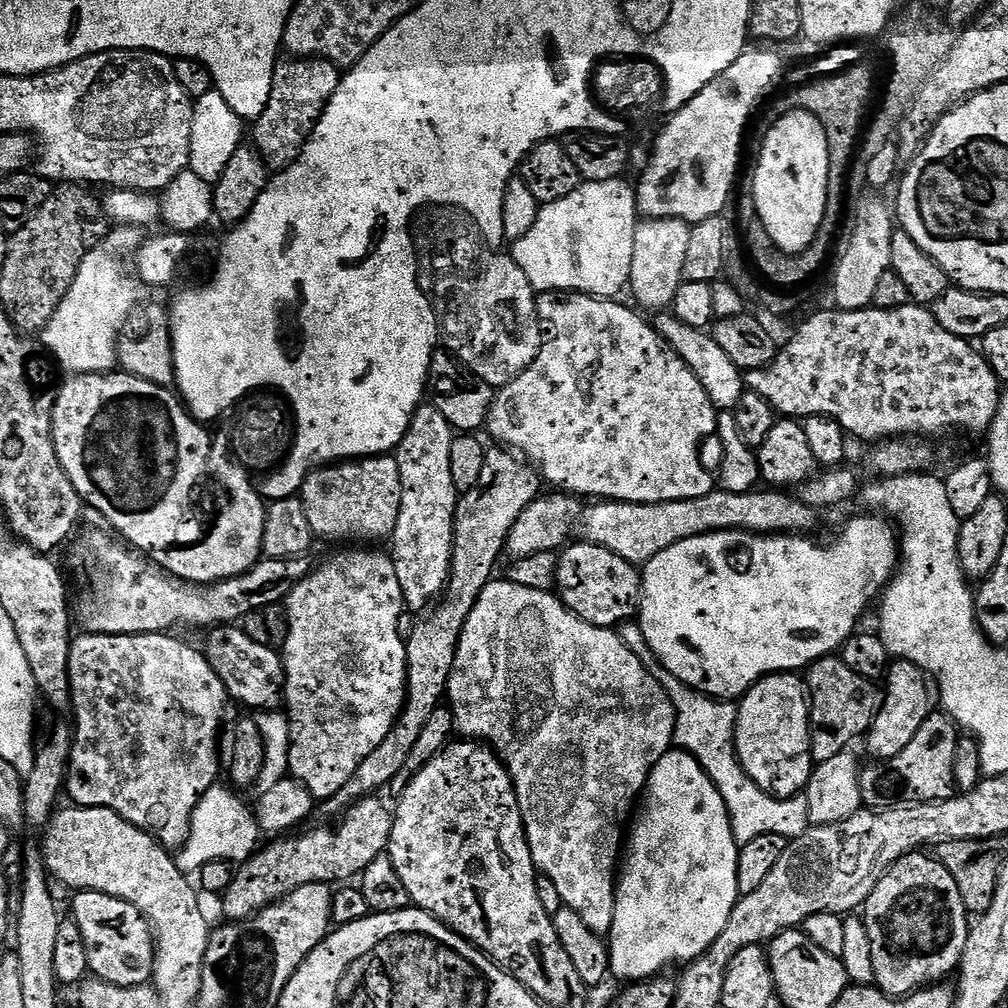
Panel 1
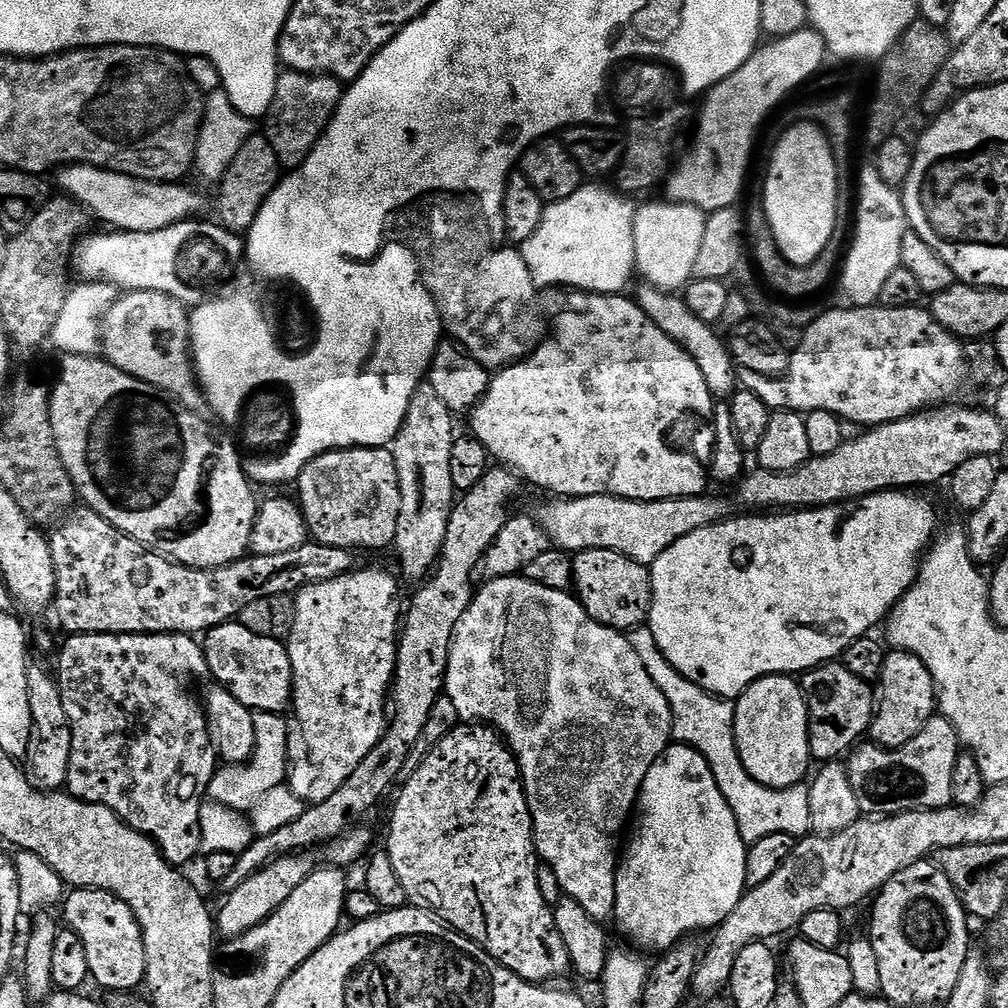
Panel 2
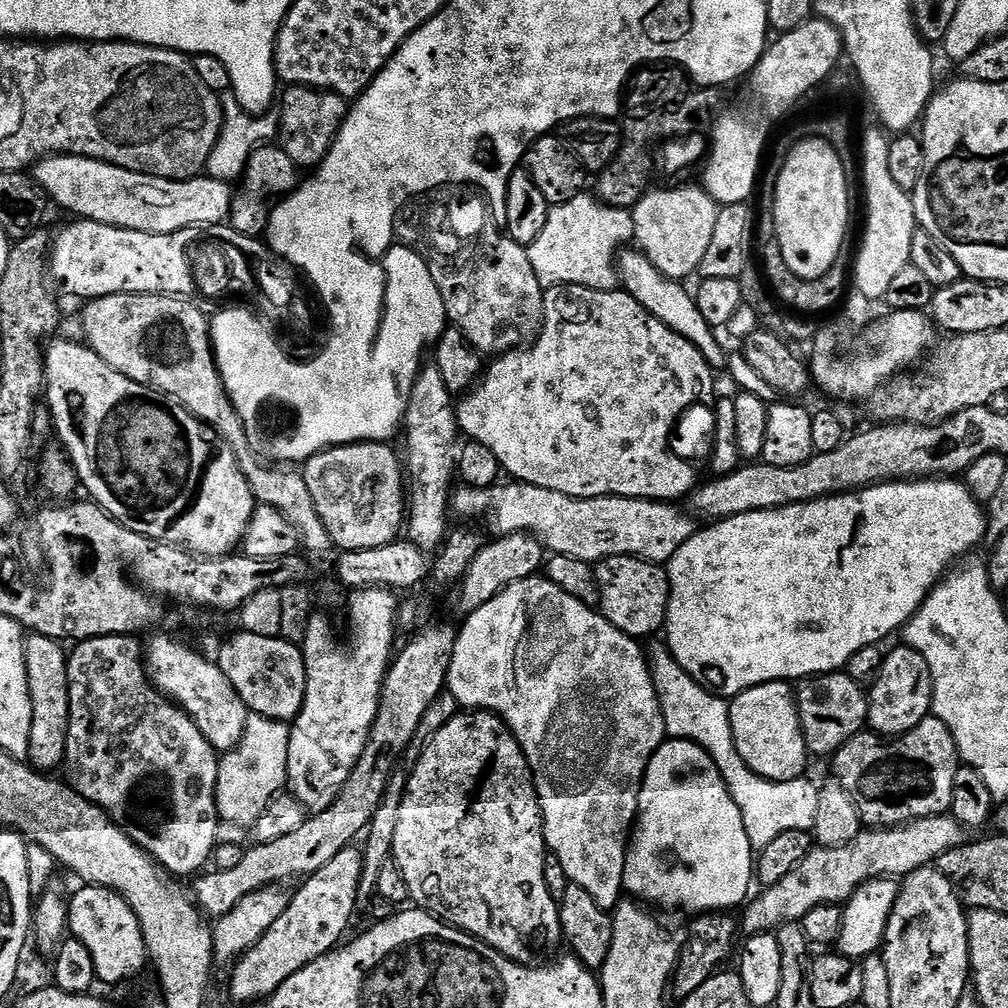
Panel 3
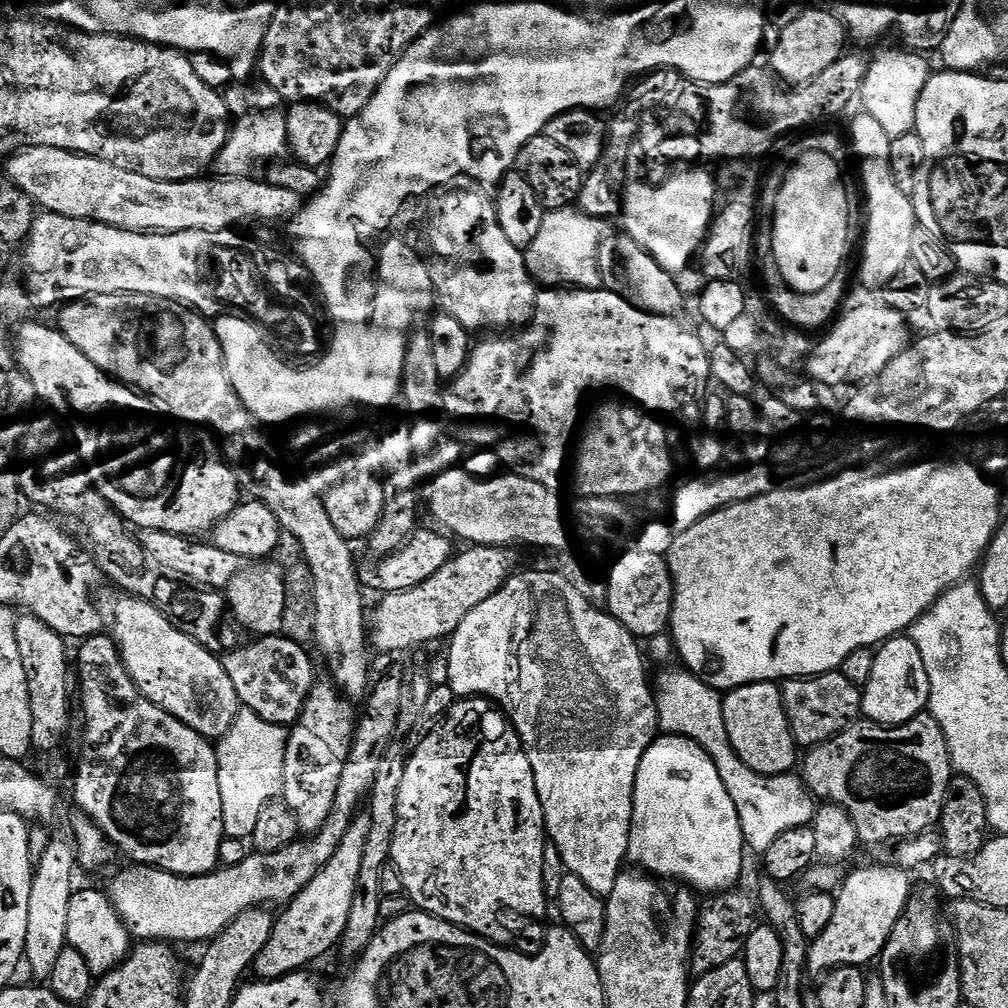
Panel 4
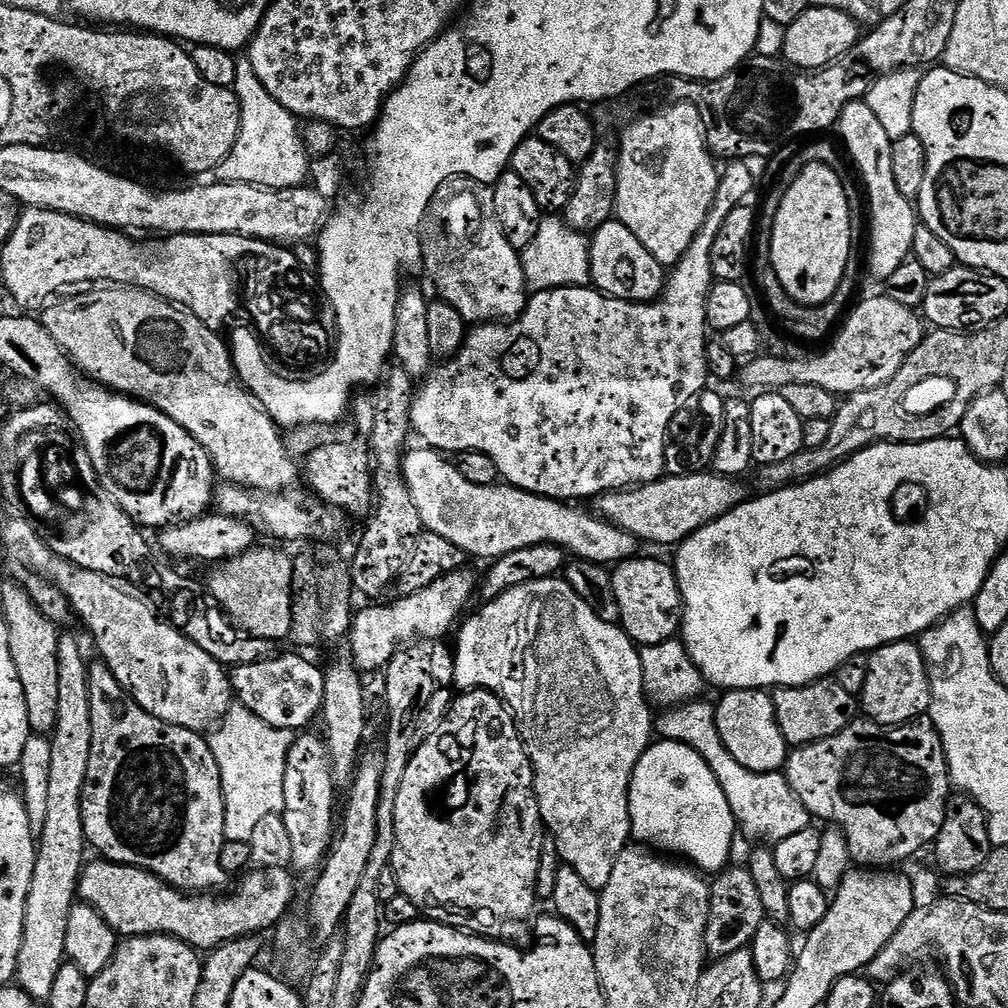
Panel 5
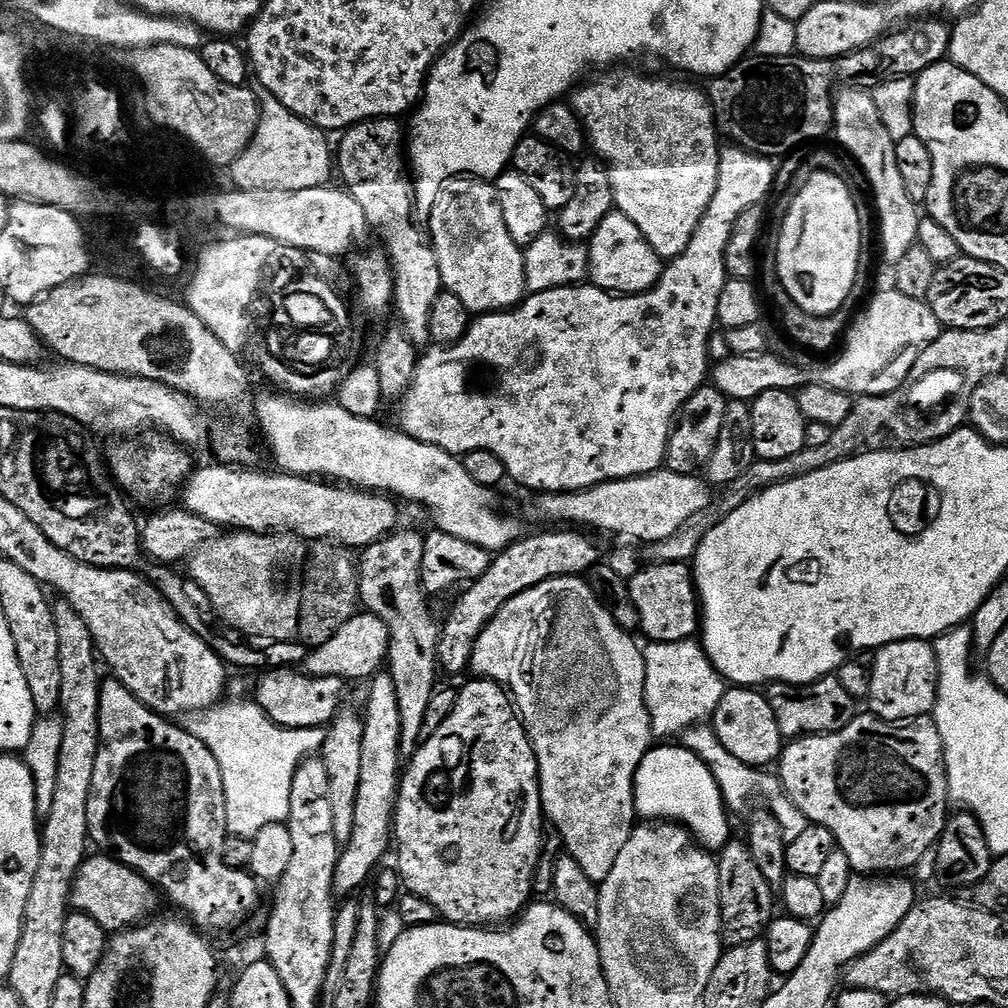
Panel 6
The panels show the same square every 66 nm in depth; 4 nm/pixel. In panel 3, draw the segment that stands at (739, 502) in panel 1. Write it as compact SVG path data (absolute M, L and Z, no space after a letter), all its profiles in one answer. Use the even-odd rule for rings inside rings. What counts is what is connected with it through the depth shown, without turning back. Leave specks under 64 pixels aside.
M497 482L490 488L460 486L450 496L451 515L464 520L481 520L493 537L527 532L537 545L545 544L549 553L581 562L603 562L609 556L634 556L653 566L664 566L698 530L697 521L687 511L679 512L676 509L679 507L672 502L631 500L625 496L575 500L533 484L507 483Z

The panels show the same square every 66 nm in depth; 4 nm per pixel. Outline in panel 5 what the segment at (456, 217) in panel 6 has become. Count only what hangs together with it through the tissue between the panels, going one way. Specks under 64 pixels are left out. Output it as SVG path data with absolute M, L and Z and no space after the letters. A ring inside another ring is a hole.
M488 220L488 232L484 232L484 236L480 236L480 240L472 244L472 252L468 252L468 268L464 268L464 276L456 276L451 270L447 270L434 285L435 291L440 292L439 299L454 306L454 310L458 310L458 314L462 314L462 318L472 326L489 322L511 322L527 308L530 299L529 289L524 283L524 271L520 265L520 252L510 246L504 232L496 232L499 225Z

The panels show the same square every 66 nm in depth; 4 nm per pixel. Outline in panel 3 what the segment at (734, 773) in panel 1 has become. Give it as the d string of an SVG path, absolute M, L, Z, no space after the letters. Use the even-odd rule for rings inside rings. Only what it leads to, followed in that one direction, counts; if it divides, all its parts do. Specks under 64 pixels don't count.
M656 680L656 691L660 698L660 709L664 715L664 730L669 737L678 740L692 740L705 752L735 753L732 741L732 727L728 721L729 701L703 688L697 680ZM752 778L749 781L745 788L734 792L734 799L744 823L746 838L753 849L759 850L770 846L774 838L782 838L788 832L811 833L815 829L816 815L822 796L816 793L815 786L808 781L808 778L777 784L759 778Z

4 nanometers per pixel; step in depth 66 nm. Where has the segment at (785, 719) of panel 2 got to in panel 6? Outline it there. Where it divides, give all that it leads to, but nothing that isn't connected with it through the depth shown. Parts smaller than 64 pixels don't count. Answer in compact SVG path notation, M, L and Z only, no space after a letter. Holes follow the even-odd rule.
M752 686L729 687L710 717L710 726L716 731L720 745L751 768L763 769L779 761L782 737L768 697L763 691Z

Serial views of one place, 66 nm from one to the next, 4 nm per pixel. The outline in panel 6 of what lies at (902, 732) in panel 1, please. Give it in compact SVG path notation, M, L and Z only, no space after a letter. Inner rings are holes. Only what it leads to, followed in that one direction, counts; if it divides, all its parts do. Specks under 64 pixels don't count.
M899 640L888 644L875 653L876 661L871 661L872 681L866 704L871 715L878 720L889 722L907 722L919 716L927 716L935 709L936 691L938 690L938 662L935 647L926 640Z

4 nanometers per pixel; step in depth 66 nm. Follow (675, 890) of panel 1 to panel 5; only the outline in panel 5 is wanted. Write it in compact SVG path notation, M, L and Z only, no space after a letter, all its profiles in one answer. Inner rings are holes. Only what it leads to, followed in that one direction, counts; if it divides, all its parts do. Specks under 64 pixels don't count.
M666 739L649 744L632 775L628 801L633 841L649 849L683 858L704 874L709 874L708 872L719 874L729 867L731 860L728 859L732 856L732 843L735 842L736 836L738 837L736 819L730 810L730 802L726 802L726 794L714 770L710 770L708 763L690 746Z

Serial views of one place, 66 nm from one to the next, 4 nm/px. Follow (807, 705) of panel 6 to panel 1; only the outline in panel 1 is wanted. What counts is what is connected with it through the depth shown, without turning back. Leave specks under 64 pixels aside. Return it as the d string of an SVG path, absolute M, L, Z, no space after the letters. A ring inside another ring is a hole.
M835 655L823 656L808 665L806 691L812 722L812 759L816 764L845 751L859 736L861 739L872 727L882 699L873 681L862 678L862 674L854 674L854 670Z

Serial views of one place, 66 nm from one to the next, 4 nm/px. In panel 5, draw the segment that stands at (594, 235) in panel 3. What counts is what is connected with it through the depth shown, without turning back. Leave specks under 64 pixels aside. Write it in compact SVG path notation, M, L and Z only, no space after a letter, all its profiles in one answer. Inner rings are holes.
M545 215L538 234L534 234L534 242L520 252L524 283L533 293L547 292L550 288L579 288L592 279L591 258L590 240L585 233L571 228L567 219L559 215Z

